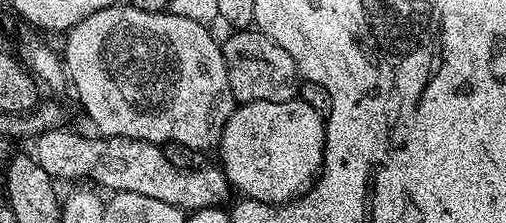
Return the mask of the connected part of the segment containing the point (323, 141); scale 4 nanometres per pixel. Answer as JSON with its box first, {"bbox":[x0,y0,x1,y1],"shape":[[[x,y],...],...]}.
{"bbox":[218,97,327,204],"shape":[[[296,97],[289,101],[253,101],[236,106],[219,138],[218,162],[227,175],[228,184],[240,192],[240,196],[262,203],[284,204],[311,186],[323,169],[323,150],[327,144],[324,116],[311,103],[302,103]]]}

